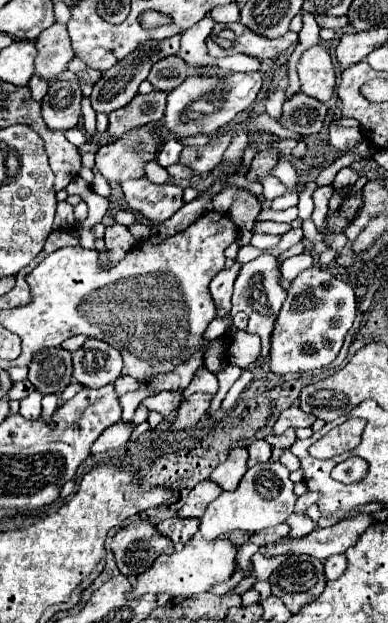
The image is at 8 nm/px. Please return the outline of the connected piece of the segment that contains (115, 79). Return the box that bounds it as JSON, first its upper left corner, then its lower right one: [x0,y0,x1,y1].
[91,35,181,113]

